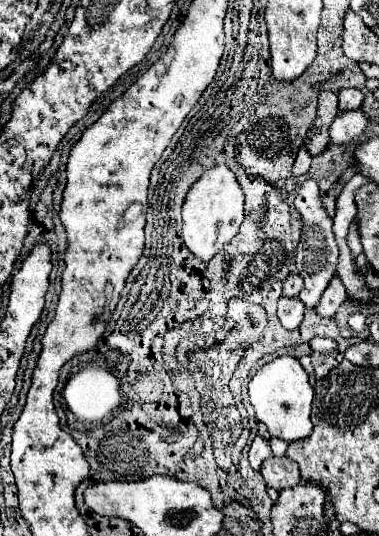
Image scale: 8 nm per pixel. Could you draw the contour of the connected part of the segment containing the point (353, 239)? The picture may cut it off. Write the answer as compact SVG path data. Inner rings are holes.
M353 221L353 223L351 223L351 227L349 227L347 243L349 243L349 247L351 247L351 251L353 251L353 255L355 255L355 257L363 251L363 249L361 249L361 239L359 239L359 233L357 233L357 221Z

